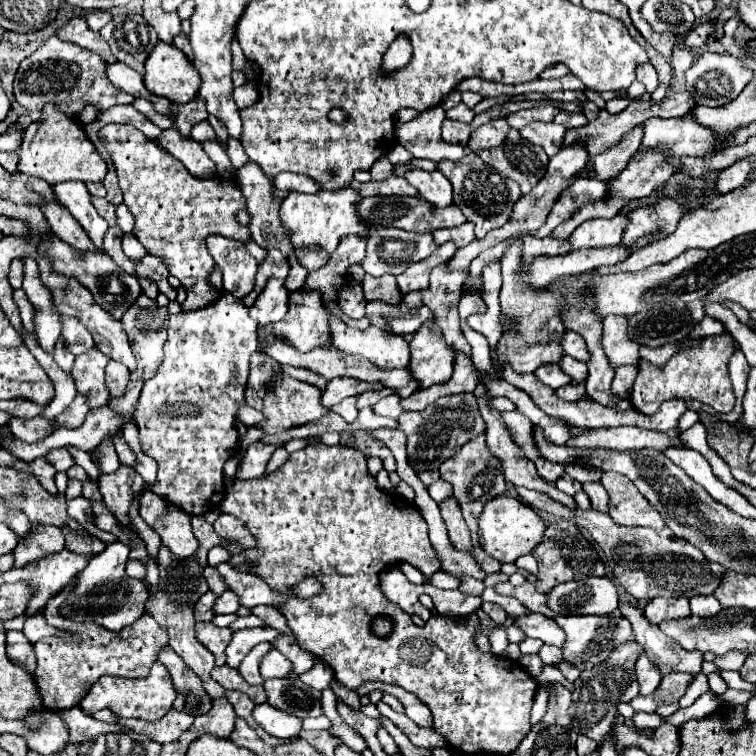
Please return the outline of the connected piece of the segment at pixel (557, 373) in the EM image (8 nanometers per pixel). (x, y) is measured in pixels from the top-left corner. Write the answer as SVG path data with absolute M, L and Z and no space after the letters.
M542 364L538 368L538 380L550 388L558 388L570 382L570 378L558 366L552 366L552 364Z

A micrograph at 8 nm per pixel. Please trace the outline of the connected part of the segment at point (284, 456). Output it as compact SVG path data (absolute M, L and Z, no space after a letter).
M278 448L278 450L274 452L274 456L270 458L270 462L268 462L268 468L266 468L266 474L268 474L268 472L272 474L272 472L280 468L280 466L282 466L282 464L284 464L286 460L288 460L288 452L286 452L284 448Z

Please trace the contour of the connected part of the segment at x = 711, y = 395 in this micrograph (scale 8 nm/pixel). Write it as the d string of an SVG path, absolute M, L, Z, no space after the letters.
M726 332L722 336L704 338L700 346L674 354L664 366L654 366L648 360L638 362L638 376L634 380L630 402L642 414L656 414L662 402L672 398L698 400L712 406L718 412L730 412L734 408L734 394L728 380L728 360L734 354L732 336Z

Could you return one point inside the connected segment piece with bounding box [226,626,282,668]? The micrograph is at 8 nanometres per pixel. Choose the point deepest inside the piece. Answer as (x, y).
(243, 641)

